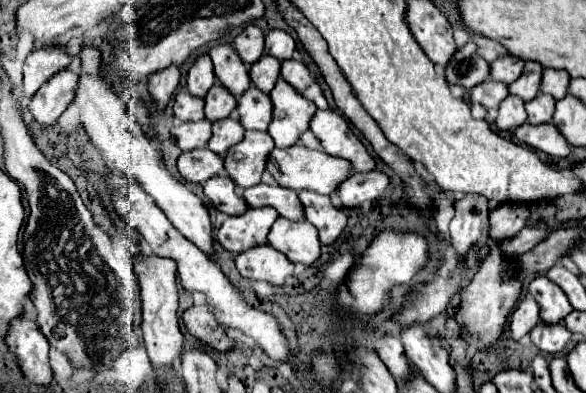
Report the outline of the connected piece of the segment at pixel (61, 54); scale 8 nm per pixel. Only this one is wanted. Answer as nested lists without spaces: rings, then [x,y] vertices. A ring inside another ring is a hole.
[[[39,47],[35,49],[23,65],[23,87],[25,95],[31,97],[45,81],[49,81],[57,71],[65,69],[71,63],[73,55],[57,47]]]

